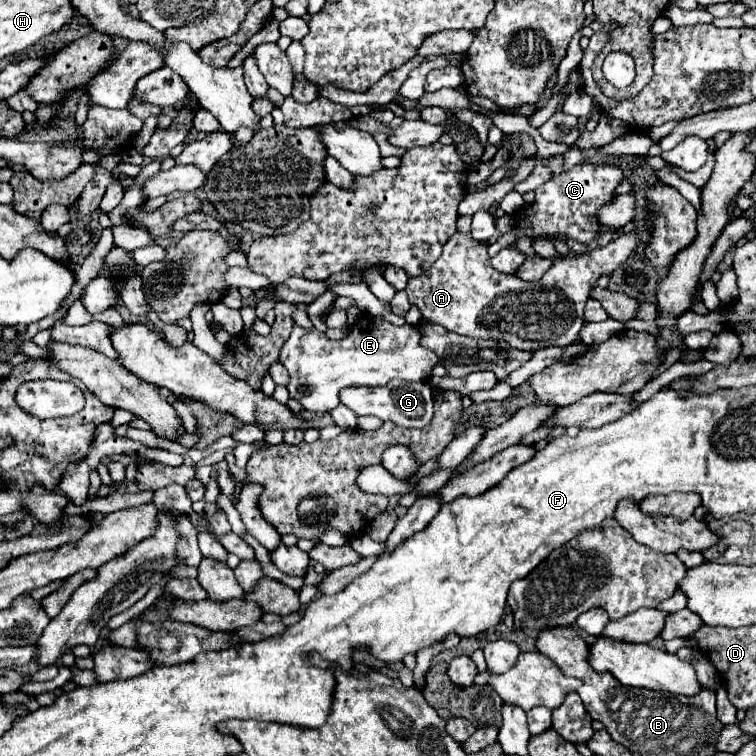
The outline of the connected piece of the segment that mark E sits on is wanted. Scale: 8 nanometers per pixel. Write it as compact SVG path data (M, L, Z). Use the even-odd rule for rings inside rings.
M363 312L361 318L349 328L349 334L341 340L331 340L327 338L327 334L319 332L319 330L303 330L299 326L293 328L291 338L285 342L281 354L279 354L279 362L287 368L291 382L287 384L287 390L291 394L291 398L295 398L297 402L303 404L305 410L309 412L331 412L333 408L337 408L341 404L339 400L339 392L347 386L385 386L391 380L407 380L407 382L419 382L419 380L429 380L431 378L431 370L439 364L437 354L433 354L433 350L421 346L421 334L415 326L393 326L391 322L387 322L381 316L373 316Z

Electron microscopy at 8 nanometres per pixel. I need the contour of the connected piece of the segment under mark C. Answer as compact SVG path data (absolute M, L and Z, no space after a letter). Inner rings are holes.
M561 156L543 158L543 166L553 172L551 180L535 190L535 202L523 206L513 214L517 240L527 236L531 240L551 240L567 242L577 240L589 244L601 236L601 226L597 222L597 210L615 198L615 188L625 178L623 168L615 164L591 164L579 162L571 170L565 170Z

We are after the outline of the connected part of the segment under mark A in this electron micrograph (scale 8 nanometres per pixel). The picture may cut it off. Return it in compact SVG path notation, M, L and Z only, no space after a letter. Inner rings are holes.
M637 230L621 234L607 246L595 248L587 254L559 258L553 262L543 282L525 282L521 278L499 274L489 262L487 248L471 236L457 232L447 240L443 254L425 274L409 278L405 292L409 302L415 304L423 318L433 324L469 338L503 340L513 348L537 352L577 340L583 326L583 306L595 290L597 280L601 276L611 276L633 254L637 244Z

